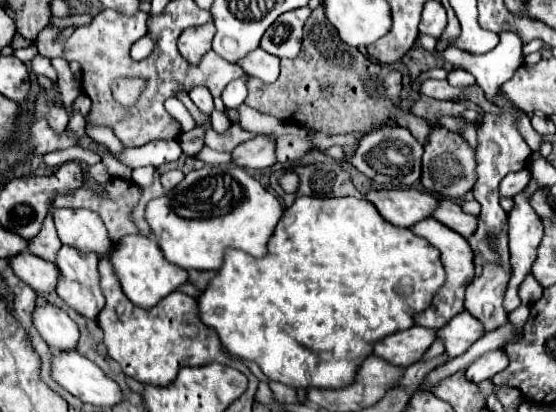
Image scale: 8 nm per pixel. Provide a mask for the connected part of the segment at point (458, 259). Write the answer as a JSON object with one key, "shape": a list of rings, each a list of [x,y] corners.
{"shape":[[[425,218],[425,220],[417,222],[415,226],[411,226],[409,230],[413,234],[425,238],[431,246],[435,246],[441,252],[439,260],[443,262],[443,268],[445,268],[445,282],[437,290],[437,294],[433,296],[431,306],[413,316],[413,320],[415,320],[417,326],[425,326],[425,328],[433,328],[435,330],[437,326],[443,326],[443,322],[451,320],[455,314],[463,312],[463,290],[465,290],[467,278],[471,278],[471,270],[473,270],[473,266],[471,266],[471,248],[467,246],[467,240],[461,234],[457,234],[451,228],[443,226],[435,218]]]}

